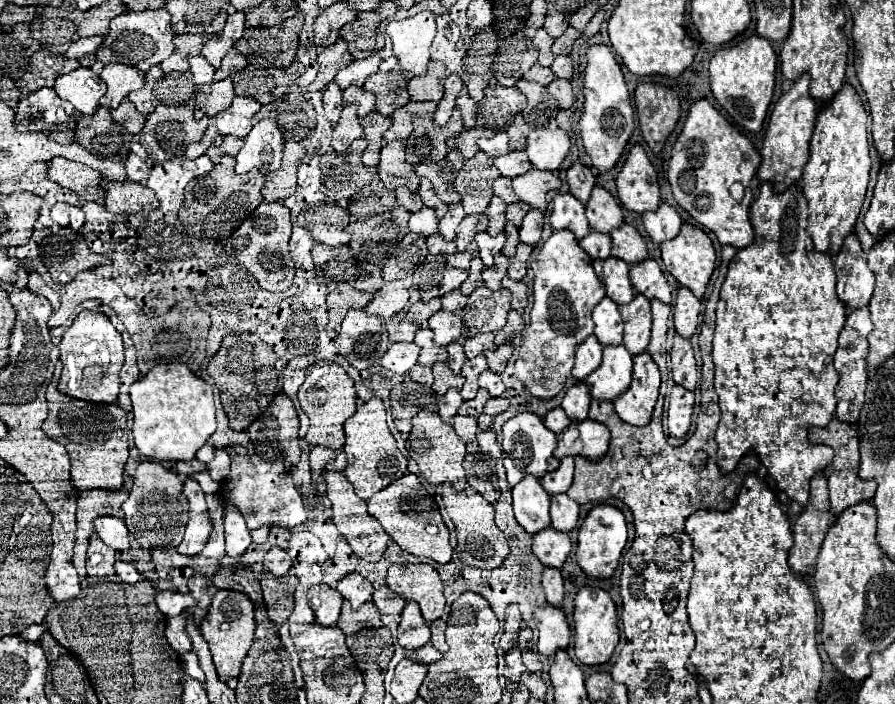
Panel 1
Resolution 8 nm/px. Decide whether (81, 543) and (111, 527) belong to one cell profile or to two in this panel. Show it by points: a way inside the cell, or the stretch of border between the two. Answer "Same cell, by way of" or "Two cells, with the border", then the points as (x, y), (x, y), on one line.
Two cells, with the border (94, 532), (93, 521), (95, 521), (95, 519), (97, 519), (98, 516), (111, 516), (123, 518)

